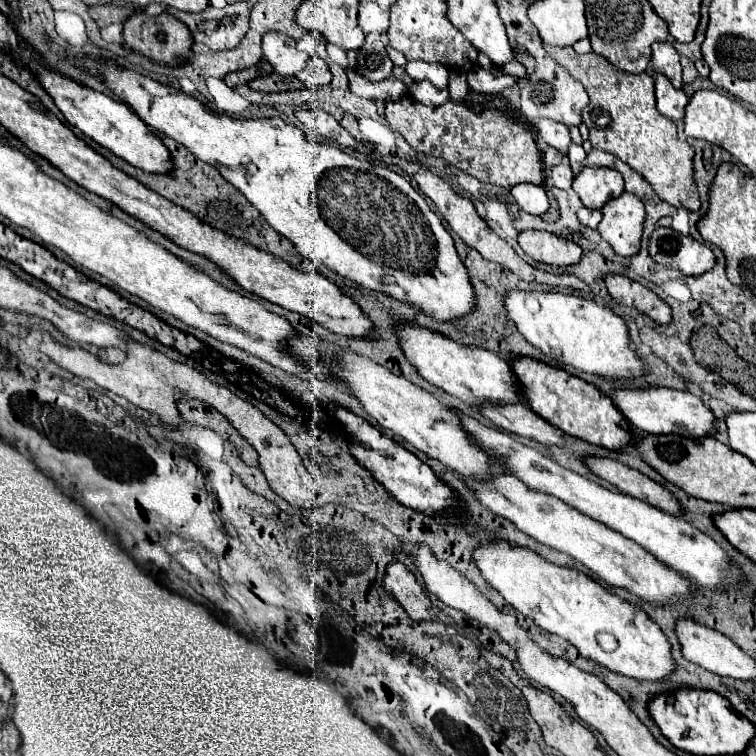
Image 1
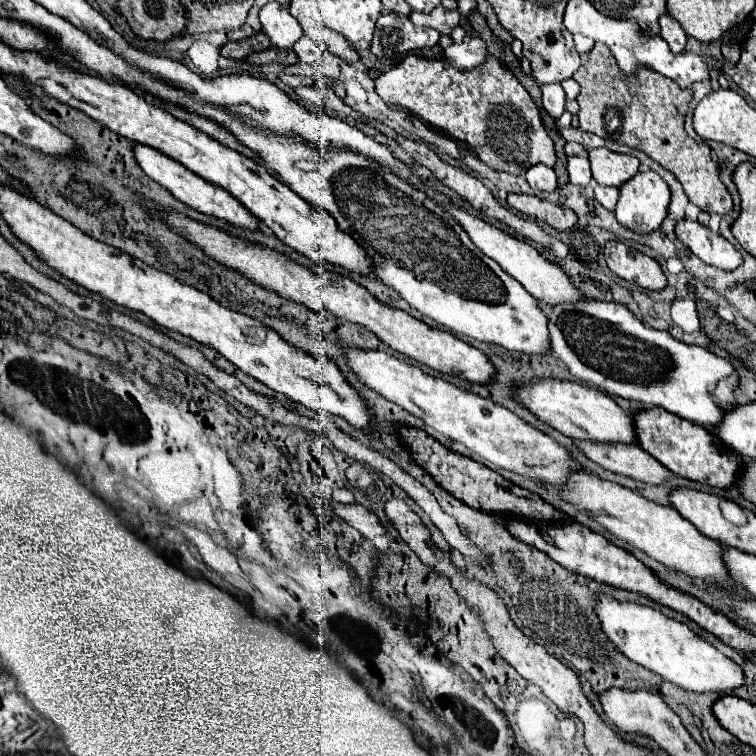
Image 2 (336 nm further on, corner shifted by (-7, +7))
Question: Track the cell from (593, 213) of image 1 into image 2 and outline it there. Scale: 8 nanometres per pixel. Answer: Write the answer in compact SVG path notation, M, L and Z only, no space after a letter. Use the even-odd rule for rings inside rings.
M595 186L595 200L613 212L615 208L615 202L617 202L617 196L619 196L619 188L607 188L607 186Z

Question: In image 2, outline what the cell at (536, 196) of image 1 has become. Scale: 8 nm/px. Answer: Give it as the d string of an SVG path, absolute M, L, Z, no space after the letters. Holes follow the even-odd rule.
M535 164L533 168L529 168L525 178L527 178L529 186L539 192L553 192L557 188L555 172L553 172L553 168L547 168L545 164Z

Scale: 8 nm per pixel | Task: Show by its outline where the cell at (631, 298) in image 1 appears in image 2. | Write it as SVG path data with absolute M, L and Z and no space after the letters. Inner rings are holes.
M621 242L605 244L605 260L613 274L627 282L635 282L645 290L663 290L667 286L667 278L653 258L631 250Z

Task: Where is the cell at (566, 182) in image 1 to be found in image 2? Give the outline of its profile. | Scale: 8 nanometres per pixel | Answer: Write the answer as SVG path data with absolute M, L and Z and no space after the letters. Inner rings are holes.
M571 156L567 162L567 172L569 172L569 182L587 186L591 182L591 172L589 172L589 160L585 156Z

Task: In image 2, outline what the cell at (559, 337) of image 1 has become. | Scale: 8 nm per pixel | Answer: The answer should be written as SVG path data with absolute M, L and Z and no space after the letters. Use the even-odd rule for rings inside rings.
M585 298L581 302L557 304L555 308L551 308L549 314L549 336L553 354L569 368L569 372L579 380L591 382L591 386L605 390L607 394L637 400L647 404L649 408L665 408L667 412L677 414L699 426L717 424L721 420L723 410L733 404L733 390L737 388L739 380L727 360L717 358L713 352L701 346L679 342L671 338L669 332L645 326L623 304L591 298Z

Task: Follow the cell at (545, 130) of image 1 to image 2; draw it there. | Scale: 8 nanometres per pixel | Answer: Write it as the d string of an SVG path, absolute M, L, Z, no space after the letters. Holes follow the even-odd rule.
M547 84L541 86L543 92L543 108L551 114L551 118L559 118L565 112L565 92L561 84Z

